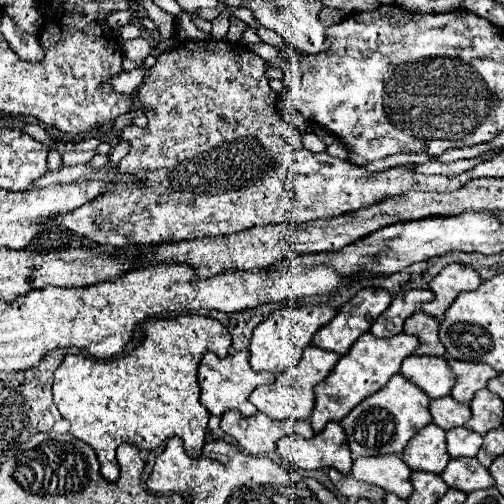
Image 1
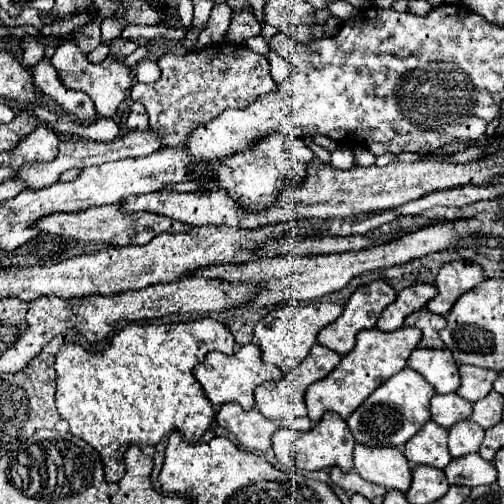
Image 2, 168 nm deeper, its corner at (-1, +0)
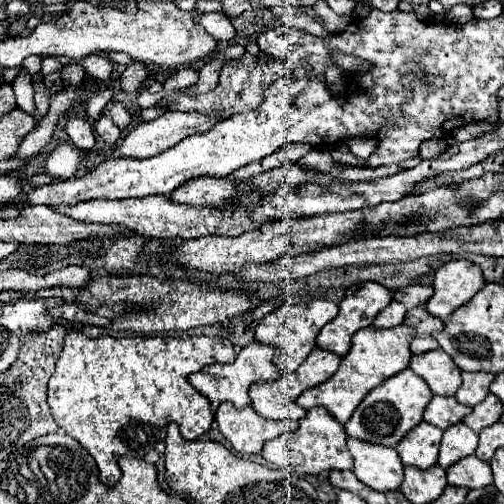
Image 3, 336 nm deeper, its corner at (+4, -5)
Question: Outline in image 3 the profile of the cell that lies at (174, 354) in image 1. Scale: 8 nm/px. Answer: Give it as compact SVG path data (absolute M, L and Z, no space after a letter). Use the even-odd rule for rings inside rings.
M69 331L69 335L65 337L65 345L63 345L63 351L61 351L61 357L57 361L57 367L55 367L55 373L53 377L49 379L49 391L47 391L47 403L51 407L51 415L55 419L55 423L59 427L63 427L73 439L77 439L89 453L91 457L95 459L97 467L99 467L99 479L105 483L105 485L115 485L121 477L121 470L117 465L117 459L121 455L127 455L127 457L145 457L157 441L163 441L161 435L163 435L163 429L165 425L169 425L171 421L175 421L181 429L181 435L185 439L197 439L199 435L203 435L205 431L209 431L211 423L213 423L213 409L211 409L211 403L207 399L201 397L201 393L197 389L193 389L189 385L189 375L195 373L195 371L201 371L205 365L213 365L213 363L231 363L235 361L235 351L233 351L233 345L229 339L225 337L205 337L205 335L187 337L187 339L181 339L181 337L159 337L159 336L145 336L145 337L123 337L117 339L115 337L99 337L99 339L89 339L87 335L83 335L81 331Z

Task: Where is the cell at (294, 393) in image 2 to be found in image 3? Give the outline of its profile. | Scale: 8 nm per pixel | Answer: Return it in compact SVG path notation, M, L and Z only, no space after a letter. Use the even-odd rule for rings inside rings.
M315 349L303 363L297 371L293 373L287 373L287 375L281 375L279 379L271 381L271 383L253 383L249 387L249 397L251 397L251 405L253 409L265 417L265 419L291 419L291 421L299 421L303 415L307 415L305 409L301 409L297 405L297 397L309 389L309 387L315 387L323 381L327 381L339 367L341 363L341 357L331 353L331 351L323 351L323 349Z

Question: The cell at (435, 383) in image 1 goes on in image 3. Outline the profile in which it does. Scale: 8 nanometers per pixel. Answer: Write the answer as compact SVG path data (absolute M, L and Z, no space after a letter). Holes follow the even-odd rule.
M443 349L413 355L411 369L427 381L435 395L455 395L461 385L461 371Z

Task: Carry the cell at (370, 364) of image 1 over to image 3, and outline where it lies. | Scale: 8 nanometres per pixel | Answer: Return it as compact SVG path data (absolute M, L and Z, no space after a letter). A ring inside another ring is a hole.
M371 325L371 327L359 329L359 333L355 333L355 337L351 341L349 353L341 359L337 373L331 379L327 379L325 383L307 389L297 399L297 403L303 409L311 409L311 407L321 405L321 407L329 409L329 413L339 423L347 423L347 419L351 417L355 407L363 401L363 397L373 387L377 387L385 379L389 379L395 373L409 367L409 361L411 361L409 343L411 343L413 335L415 335L415 329L411 329L409 325L397 325L397 327L391 327L391 329L377 329L377 327Z

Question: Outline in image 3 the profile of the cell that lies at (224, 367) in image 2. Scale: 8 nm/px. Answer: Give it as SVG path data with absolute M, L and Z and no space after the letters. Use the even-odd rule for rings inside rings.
M253 341L251 345L243 347L239 353L237 353L237 359L235 363L231 365L211 365L211 367L205 367L193 375L189 375L189 383L201 393L205 395L211 405L221 405L223 401L231 401L233 405L237 405L239 409L247 407L251 401L249 401L249 395L247 395L247 389L251 383L255 381L275 381L279 377L279 371L273 363L273 355L275 355L275 349L271 345L263 345L259 341Z

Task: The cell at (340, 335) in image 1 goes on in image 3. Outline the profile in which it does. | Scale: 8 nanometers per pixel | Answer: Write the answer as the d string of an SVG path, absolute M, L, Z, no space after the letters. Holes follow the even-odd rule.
M373 281L355 283L355 285L347 287L345 297L343 297L343 301L339 303L339 315L337 315L333 321L329 321L329 323L319 331L319 335L317 335L317 347L327 349L327 351L331 351L331 353L343 357L343 355L349 351L349 347L351 347L351 337L353 337L353 333L359 331L359 329L363 329L363 327L369 327L369 325L373 323L373 319L377 317L377 313L389 305L391 297L393 297L393 295L391 295L389 289L385 289L383 285L373 283Z

